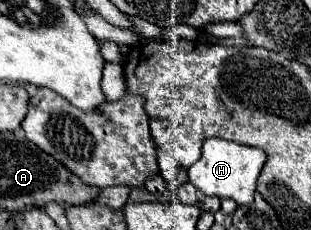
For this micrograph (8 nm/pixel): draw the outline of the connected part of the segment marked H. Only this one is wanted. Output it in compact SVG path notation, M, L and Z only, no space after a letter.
M208 137L202 143L202 157L188 169L188 181L196 185L204 195L230 197L238 205L248 205L256 193L256 179L266 163L266 153L258 147L240 145L220 137Z

